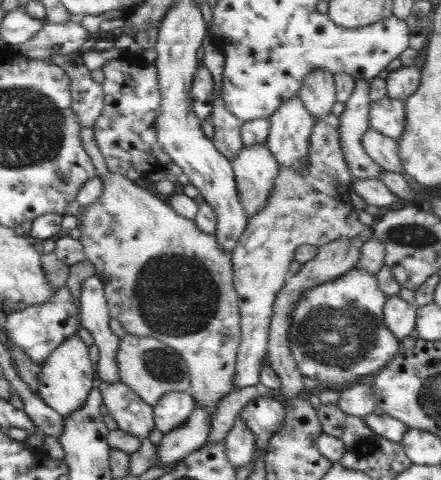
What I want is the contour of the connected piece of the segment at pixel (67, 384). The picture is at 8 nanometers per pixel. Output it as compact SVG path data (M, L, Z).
M78 334L64 342L43 368L41 398L65 417L76 414L89 404L92 390L99 385L98 368L90 358L90 346Z

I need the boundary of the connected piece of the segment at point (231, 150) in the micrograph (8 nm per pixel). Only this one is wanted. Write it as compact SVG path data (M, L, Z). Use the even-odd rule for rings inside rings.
M216 91L214 96L214 110L210 116L215 129L212 141L219 147L224 157L236 158L245 146L242 139L242 122L227 109L220 91Z

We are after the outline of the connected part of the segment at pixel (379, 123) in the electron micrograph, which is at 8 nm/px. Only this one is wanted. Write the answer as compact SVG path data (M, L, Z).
M388 95L370 103L368 125L388 138L400 140L406 123L405 101Z

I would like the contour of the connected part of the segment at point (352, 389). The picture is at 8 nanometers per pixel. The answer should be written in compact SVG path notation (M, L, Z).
M355 383L340 390L340 399L336 405L344 414L364 418L374 412L375 399L369 384Z

